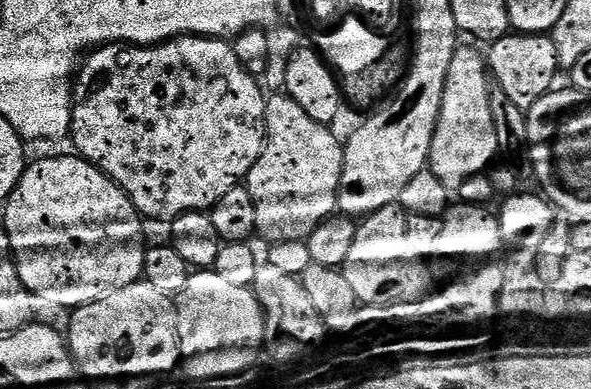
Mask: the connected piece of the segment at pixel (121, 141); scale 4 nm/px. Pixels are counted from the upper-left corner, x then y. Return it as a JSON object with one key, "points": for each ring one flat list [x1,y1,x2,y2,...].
{"points":[[177,35,166,43,151,47,135,45,101,45,91,52,92,55,79,68,75,76,70,108,70,139,75,154,93,163,102,174,108,176,125,191,128,199,136,206,145,220,165,219,171,221,177,215,188,211,207,212,224,194,234,189,247,176,249,169,256,163,266,138,261,120,264,118,265,92,260,92,257,76,251,75,238,61,232,43,227,38,214,39,206,35]]}

